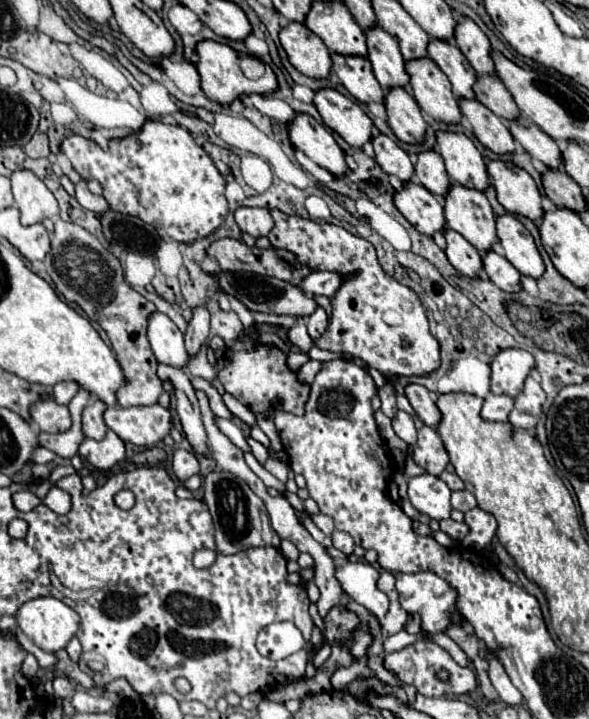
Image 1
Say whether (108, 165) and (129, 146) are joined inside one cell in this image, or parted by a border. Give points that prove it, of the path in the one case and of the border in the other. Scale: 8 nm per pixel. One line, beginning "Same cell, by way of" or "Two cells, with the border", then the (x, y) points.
Same cell, by way of (125, 162)

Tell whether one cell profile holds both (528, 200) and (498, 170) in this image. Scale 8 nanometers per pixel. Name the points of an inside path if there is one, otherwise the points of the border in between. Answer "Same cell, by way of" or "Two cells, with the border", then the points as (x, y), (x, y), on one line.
Same cell, by way of (514, 186)

